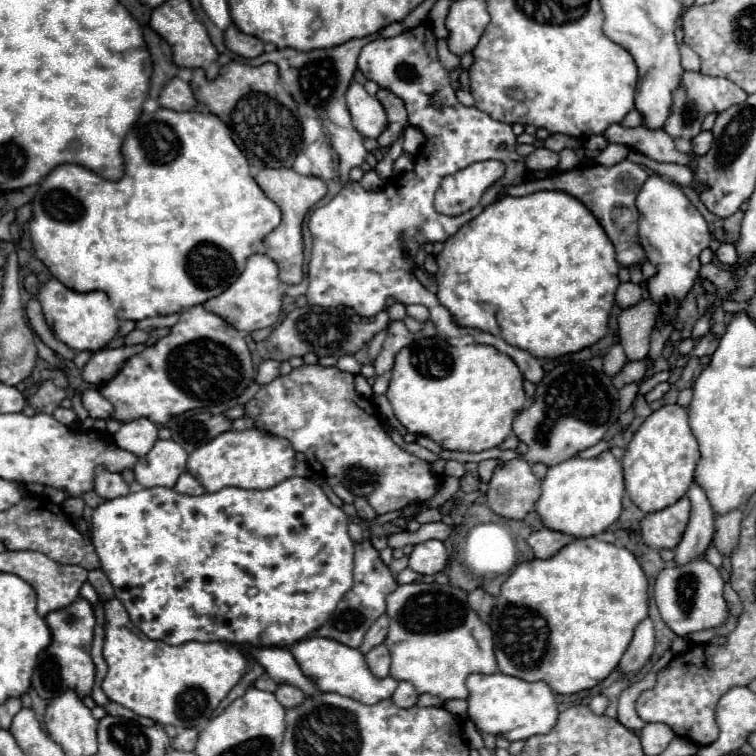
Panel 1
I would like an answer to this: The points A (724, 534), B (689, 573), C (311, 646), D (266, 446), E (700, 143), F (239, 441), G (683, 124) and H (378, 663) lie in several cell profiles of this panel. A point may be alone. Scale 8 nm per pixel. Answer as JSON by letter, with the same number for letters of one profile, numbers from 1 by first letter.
{"A":1,"B":2,"C":3,"D":4,"E":5,"F":4,"G":6,"H":7}

